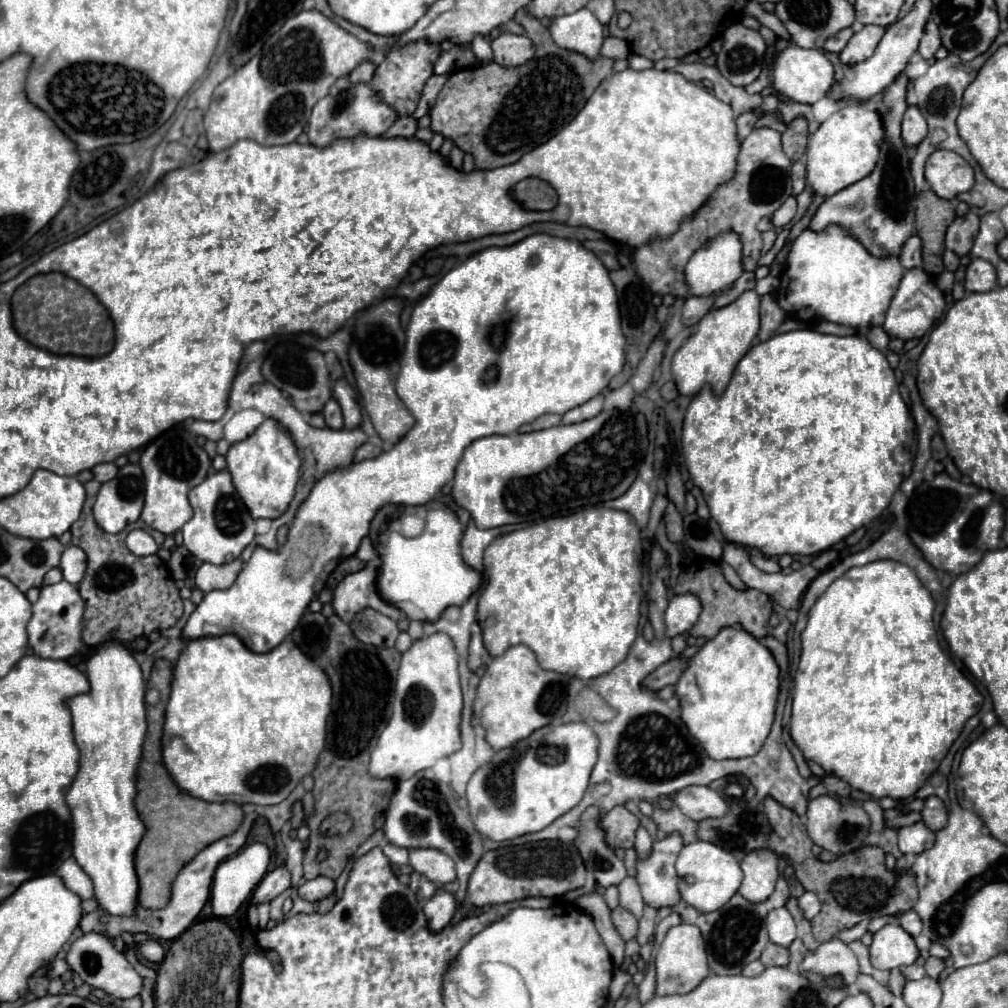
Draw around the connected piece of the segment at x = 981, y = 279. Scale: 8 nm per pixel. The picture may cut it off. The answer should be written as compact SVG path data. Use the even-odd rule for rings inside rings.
M975 258L967 266L967 276L965 276L965 290L967 292L989 292L997 288L997 272L995 268L981 258Z

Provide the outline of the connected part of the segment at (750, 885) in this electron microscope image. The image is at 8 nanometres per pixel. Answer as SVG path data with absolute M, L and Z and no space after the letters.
M753 850L743 858L741 870L743 884L739 888L739 894L751 904L765 902L773 894L775 882L779 878L777 854L771 850Z

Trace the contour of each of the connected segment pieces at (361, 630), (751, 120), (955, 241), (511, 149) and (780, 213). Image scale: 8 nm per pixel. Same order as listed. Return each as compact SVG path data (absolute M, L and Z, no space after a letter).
M371 608L361 610L353 618L351 630L355 638L361 640L363 644L373 644L373 646L383 646L383 648L391 648L399 636L397 624L391 618Z
M747 110L747 112L743 112L743 114L737 118L737 136L739 136L739 140L745 140L745 138L751 134L751 130L755 128L755 122L757 122L761 116L763 116L761 110Z
M967 212L961 218L955 218L953 224L947 228L945 246L953 250L957 256L967 256L973 248L975 236L979 232L979 216L975 212Z
M525 8L515 14L515 22L523 24L537 46L535 58L511 70L491 62L489 66L453 72L443 86L447 94L439 92L437 98L443 100L437 100L429 113L433 134L451 138L459 148L463 148L461 138L473 144L469 154L475 158L477 170L495 170L513 164L523 154L545 144L575 118L597 86L613 72L613 60L609 58L589 60L577 52L555 46L549 30L531 18Z
M791 196L791 198L787 198L785 204L773 214L771 222L773 222L777 228L783 228L785 224L789 224L789 222L793 220L795 212L797 212L797 200L795 200L795 196Z

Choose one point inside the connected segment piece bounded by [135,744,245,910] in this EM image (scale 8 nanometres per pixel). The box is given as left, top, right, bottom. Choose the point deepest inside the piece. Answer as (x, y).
(179, 826)

